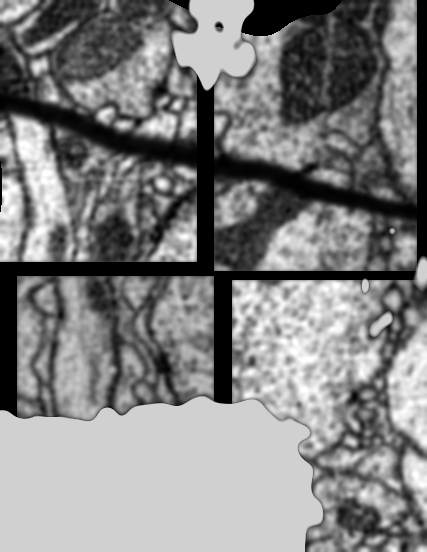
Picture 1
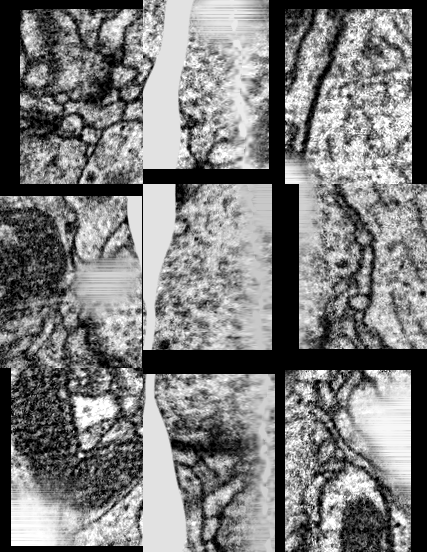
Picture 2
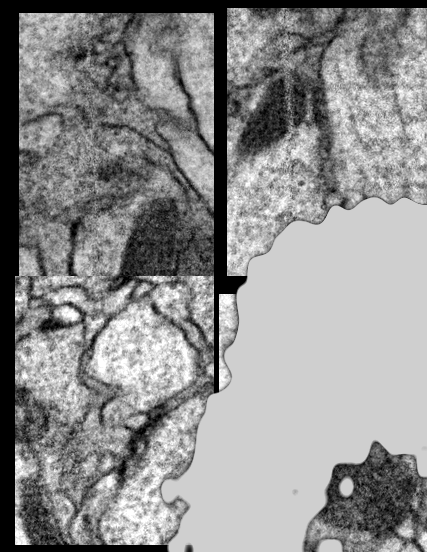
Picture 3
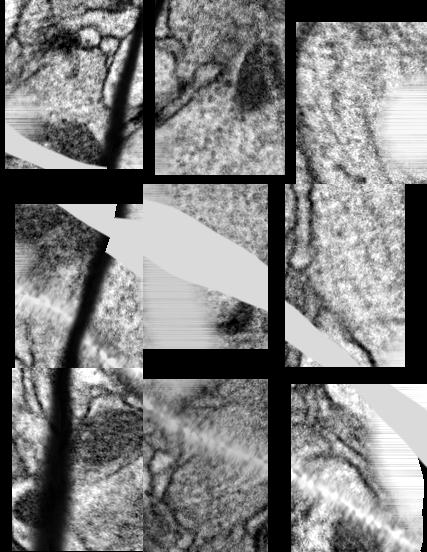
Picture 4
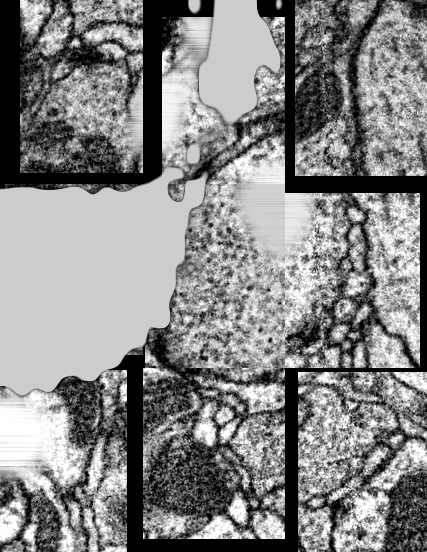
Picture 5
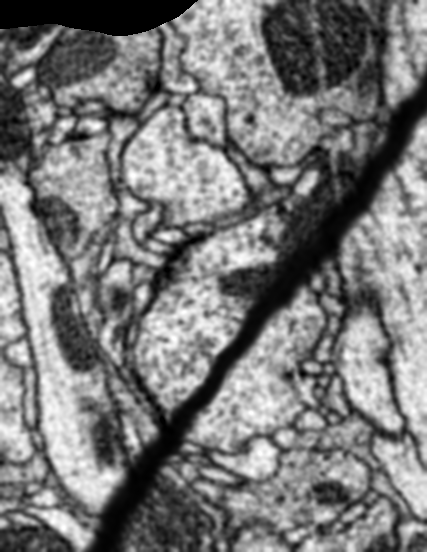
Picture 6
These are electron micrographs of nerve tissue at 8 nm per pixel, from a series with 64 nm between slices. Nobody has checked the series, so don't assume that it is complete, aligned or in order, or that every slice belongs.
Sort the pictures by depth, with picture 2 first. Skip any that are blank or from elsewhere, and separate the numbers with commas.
2, 4, 5, 3, 6, 1

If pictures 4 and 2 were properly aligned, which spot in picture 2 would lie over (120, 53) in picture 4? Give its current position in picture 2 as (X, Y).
(100, 145)

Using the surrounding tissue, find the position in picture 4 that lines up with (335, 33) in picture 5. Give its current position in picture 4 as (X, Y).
(271, 11)

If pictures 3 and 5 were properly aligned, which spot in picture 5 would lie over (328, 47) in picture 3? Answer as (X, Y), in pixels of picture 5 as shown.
(364, 41)

